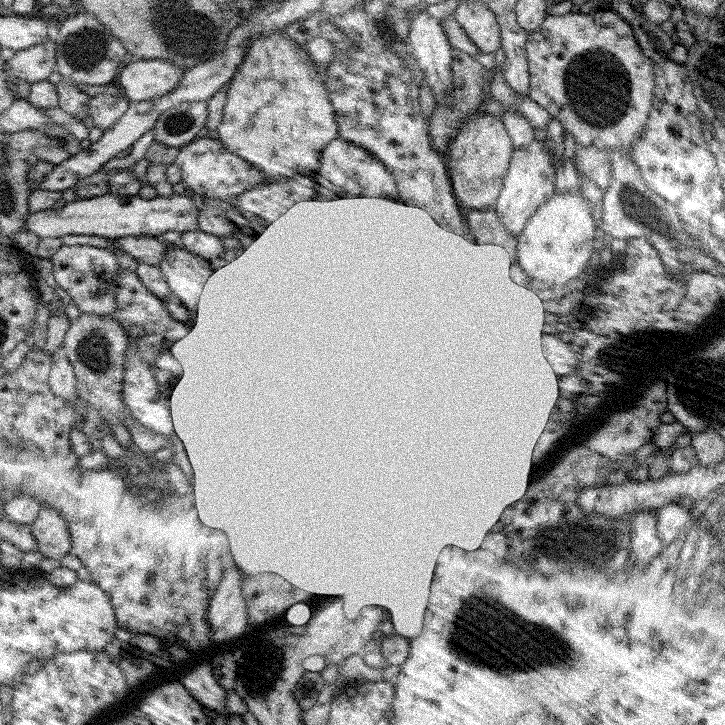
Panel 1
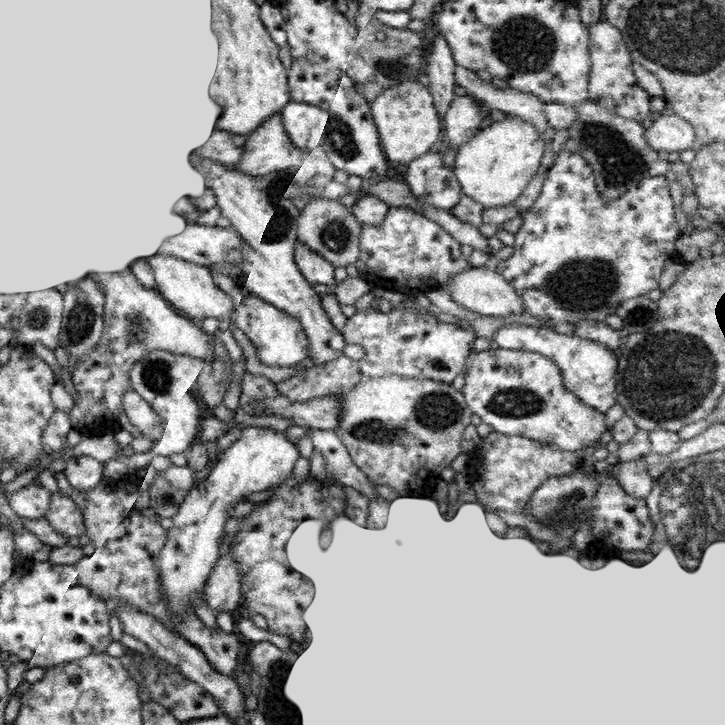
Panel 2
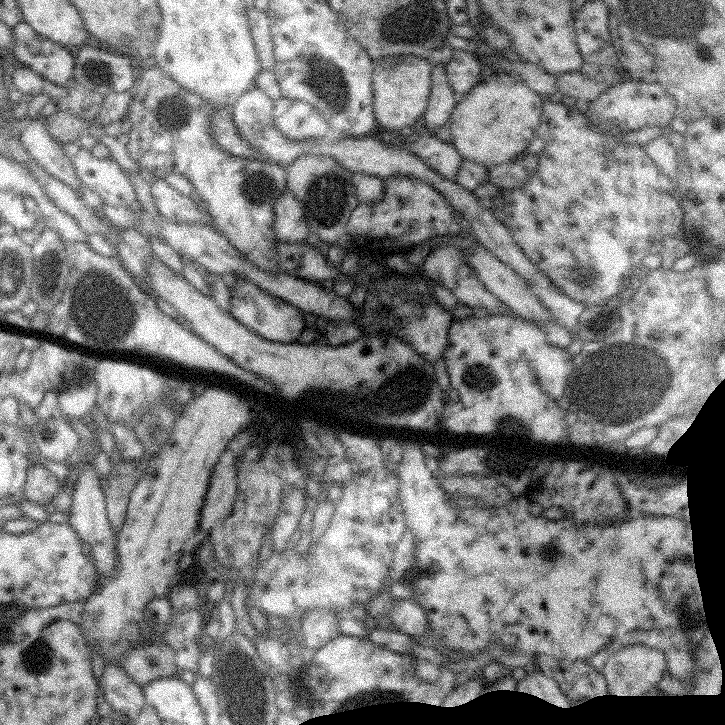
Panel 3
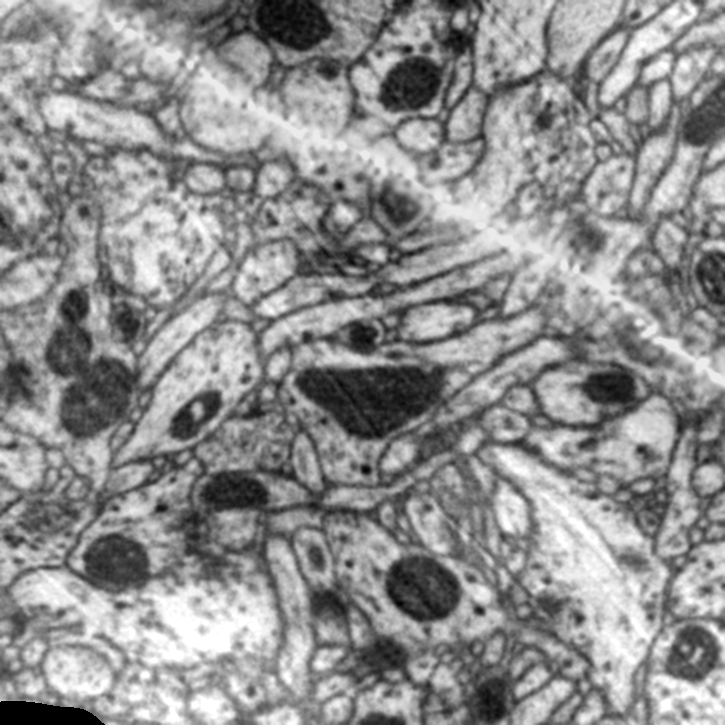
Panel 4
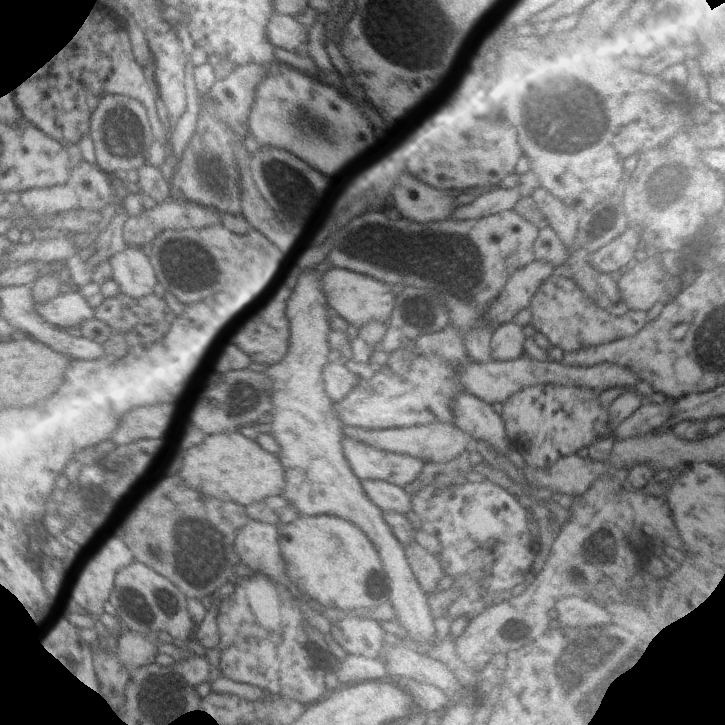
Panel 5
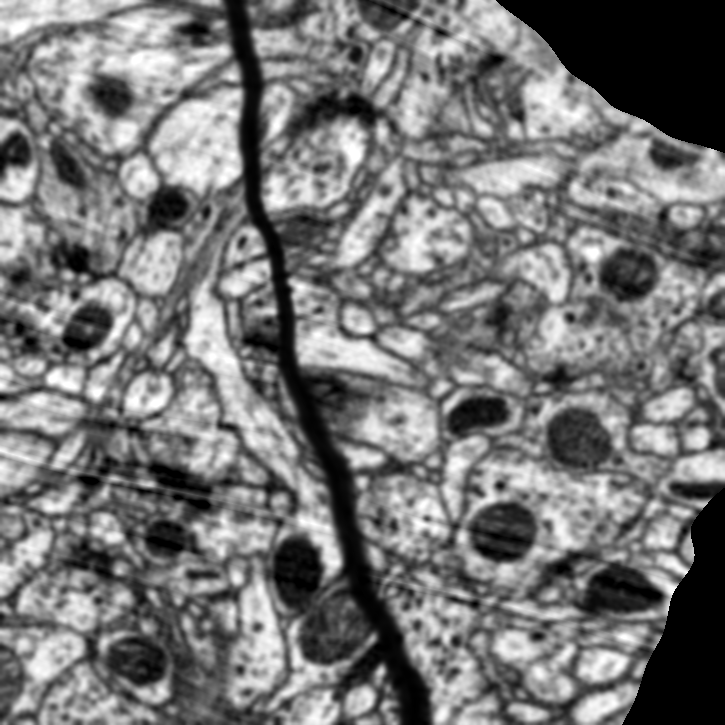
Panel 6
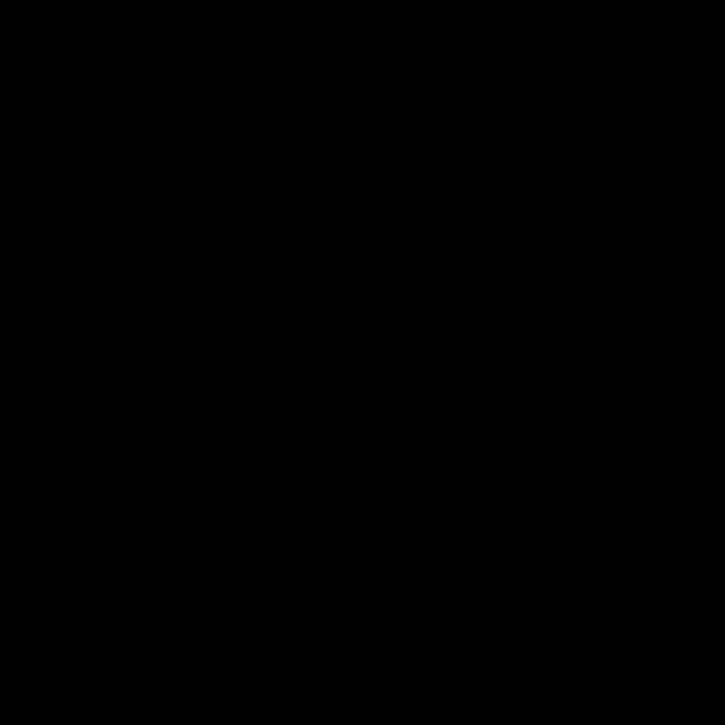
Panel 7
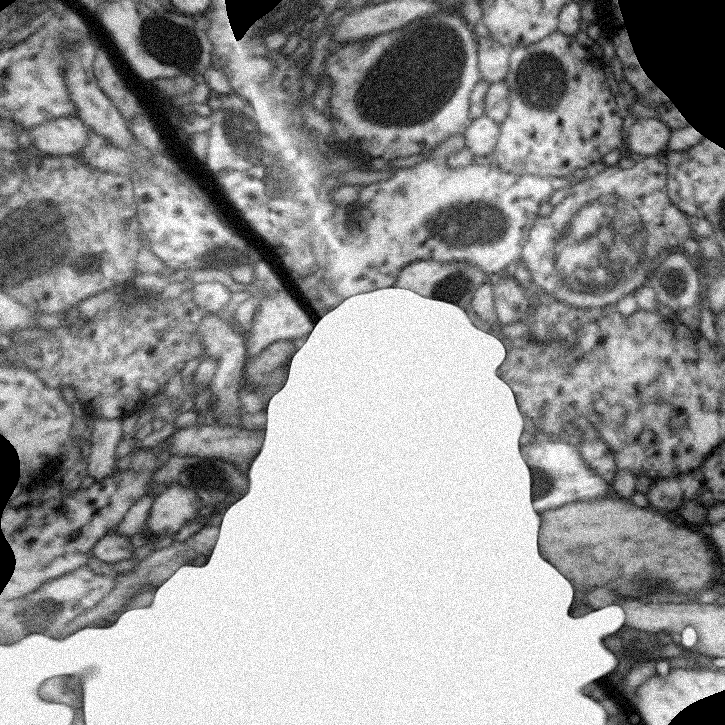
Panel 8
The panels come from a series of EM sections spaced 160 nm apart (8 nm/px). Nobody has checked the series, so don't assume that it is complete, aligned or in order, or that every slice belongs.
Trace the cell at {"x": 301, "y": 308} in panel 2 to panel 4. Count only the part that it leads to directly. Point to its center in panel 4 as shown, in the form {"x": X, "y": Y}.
{"x": 531, "y": 127}

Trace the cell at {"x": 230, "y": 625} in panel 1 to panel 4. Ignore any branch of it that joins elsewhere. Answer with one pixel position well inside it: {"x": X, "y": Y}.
{"x": 512, "y": 509}

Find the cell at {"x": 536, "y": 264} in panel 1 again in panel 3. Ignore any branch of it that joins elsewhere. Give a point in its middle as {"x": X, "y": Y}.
{"x": 498, "y": 116}

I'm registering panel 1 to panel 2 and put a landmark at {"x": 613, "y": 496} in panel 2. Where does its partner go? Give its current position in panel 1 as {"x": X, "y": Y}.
{"x": 644, "y": 520}

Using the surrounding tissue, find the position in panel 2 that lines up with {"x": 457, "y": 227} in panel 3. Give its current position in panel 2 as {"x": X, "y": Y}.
{"x": 469, "y": 264}

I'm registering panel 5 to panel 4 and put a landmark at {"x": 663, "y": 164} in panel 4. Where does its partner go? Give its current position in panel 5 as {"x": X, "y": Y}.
{"x": 84, "y": 232}

